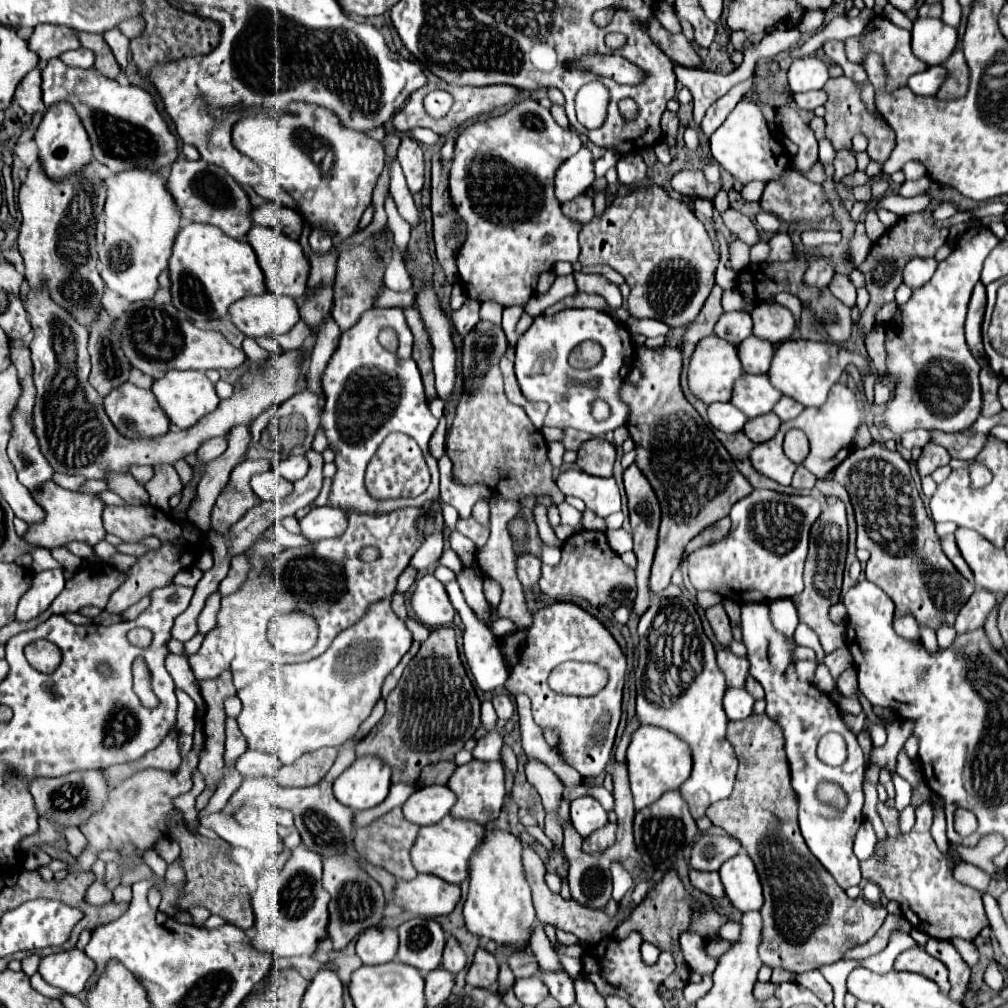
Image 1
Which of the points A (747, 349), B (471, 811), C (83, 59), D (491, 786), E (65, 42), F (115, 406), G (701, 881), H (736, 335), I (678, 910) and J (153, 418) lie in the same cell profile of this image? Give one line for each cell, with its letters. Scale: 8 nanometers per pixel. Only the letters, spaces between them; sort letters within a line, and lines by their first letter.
A
B D
C
E
F J
G
H
I

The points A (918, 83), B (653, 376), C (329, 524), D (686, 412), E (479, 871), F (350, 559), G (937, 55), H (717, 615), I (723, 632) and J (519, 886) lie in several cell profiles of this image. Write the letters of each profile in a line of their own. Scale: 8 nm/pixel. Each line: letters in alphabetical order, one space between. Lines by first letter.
A
B D
C
E J
F
G
H I

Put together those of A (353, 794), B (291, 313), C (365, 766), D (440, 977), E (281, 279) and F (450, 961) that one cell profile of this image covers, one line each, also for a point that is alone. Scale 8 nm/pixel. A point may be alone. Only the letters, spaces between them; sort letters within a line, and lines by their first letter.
A C
B
D
E
F

